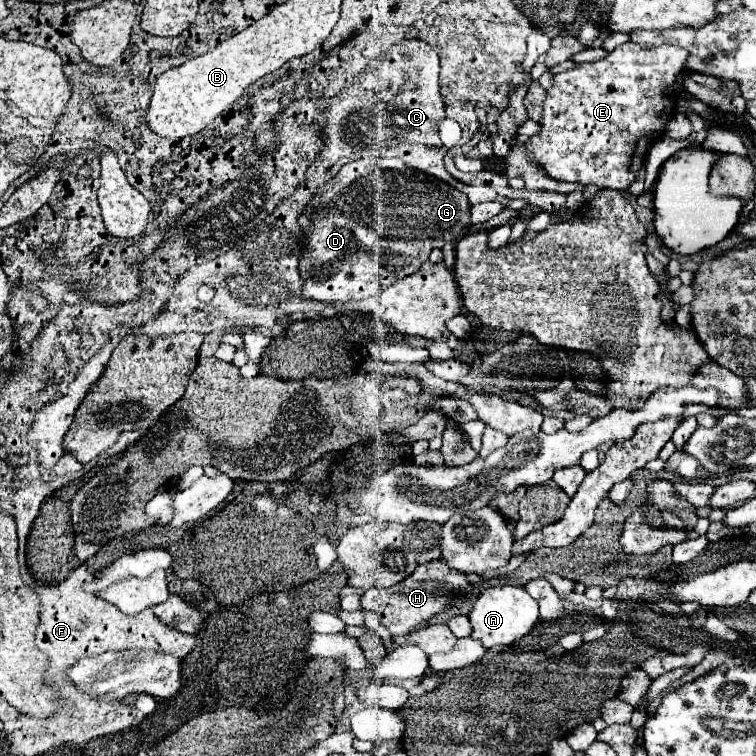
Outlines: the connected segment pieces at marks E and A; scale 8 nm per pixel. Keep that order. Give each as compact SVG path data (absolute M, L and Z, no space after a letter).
M627 41L615 47L601 61L583 63L569 71L557 73L543 105L541 133L527 139L527 151L555 179L579 181L583 185L597 185L601 189L627 189L635 181L649 145L663 137L665 125L675 113L677 97L673 93L675 81L683 73L683 61L687 61L687 49L673 45L643 49L633 45L633 41Z
M511 585L489 587L479 595L477 603L473 605L469 621L473 625L471 637L481 641L485 649L493 649L493 647L511 645L521 637L529 635L533 631L533 625L539 621L539 609L537 601L523 587L511 587Z

